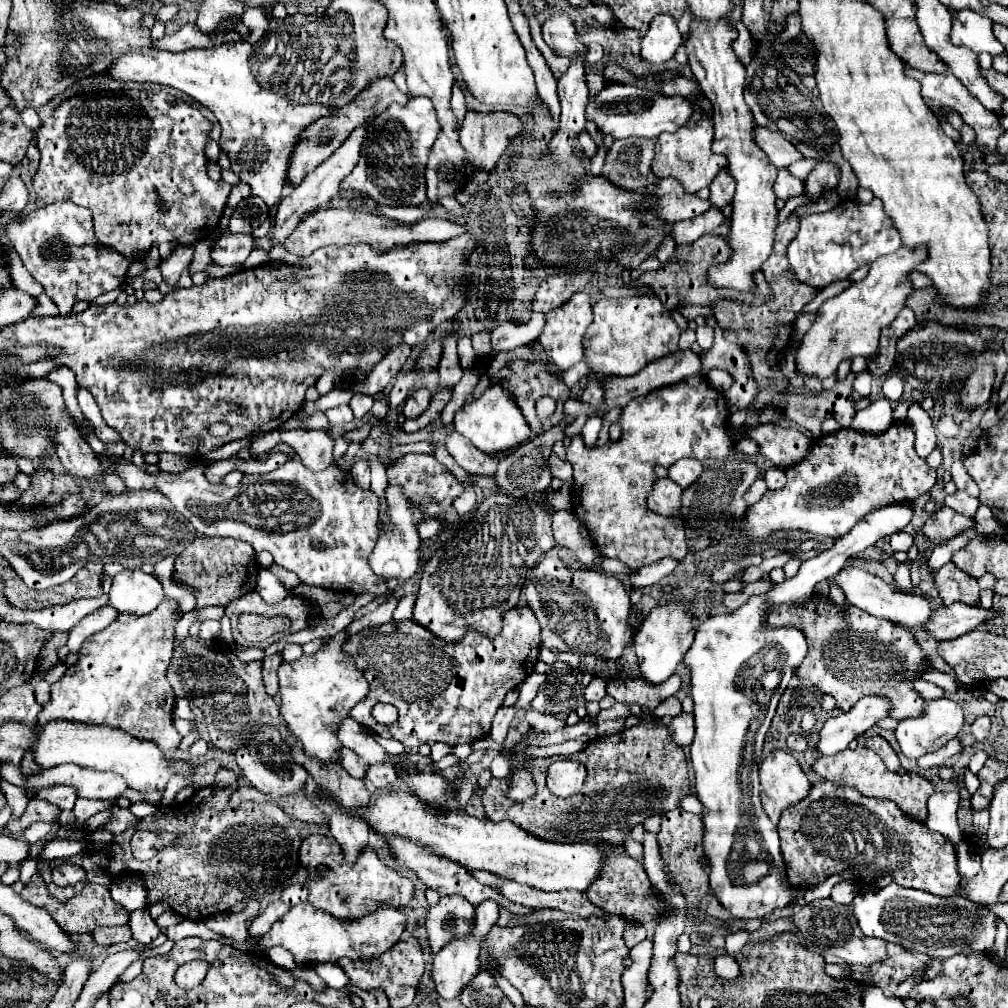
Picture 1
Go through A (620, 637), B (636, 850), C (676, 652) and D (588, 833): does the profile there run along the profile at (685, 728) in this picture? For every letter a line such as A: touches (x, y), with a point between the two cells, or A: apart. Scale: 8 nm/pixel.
A: apart
B: apart
C: apart
D: touches (672, 739)

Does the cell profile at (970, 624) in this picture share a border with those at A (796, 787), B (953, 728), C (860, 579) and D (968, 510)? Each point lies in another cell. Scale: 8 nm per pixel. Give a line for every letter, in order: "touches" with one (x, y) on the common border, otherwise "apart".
A: apart
B: apart
C: touches (930, 619)
D: apart

